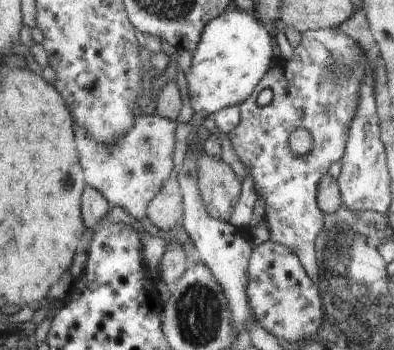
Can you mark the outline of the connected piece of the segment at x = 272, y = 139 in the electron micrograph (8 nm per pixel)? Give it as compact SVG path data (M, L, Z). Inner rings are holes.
M334 29L305 30L301 34L301 43L293 50L293 56L288 60L280 58L276 66L264 75L251 97L238 105L240 122L228 136L237 157L250 169L254 183L262 189L262 197L266 201L264 219L269 226L270 241L293 250L309 277L317 284L320 278L319 264L323 263L323 257L320 257L323 253L317 253L317 239L325 235L324 215L319 207L319 183L327 175L331 164L341 161L345 155L350 125L360 103L360 87L368 78L369 51L365 51L362 41L355 41ZM263 89L271 89L274 96L269 105L259 106L257 96ZM297 127L307 129L313 137L312 149L305 156L294 155L289 148L289 135Z

